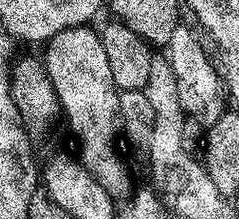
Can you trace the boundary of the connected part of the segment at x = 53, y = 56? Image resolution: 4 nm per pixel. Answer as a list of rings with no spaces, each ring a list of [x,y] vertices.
[[[93,26],[73,27],[56,33],[44,44],[44,66],[56,89],[56,97],[62,106],[64,123],[74,130],[78,147],[82,150],[80,162],[100,181],[100,186],[116,201],[125,201],[135,190],[130,180],[126,159],[122,156],[123,128],[120,111],[120,92],[112,81],[112,68],[108,65],[108,53],[104,53],[104,41]]]

